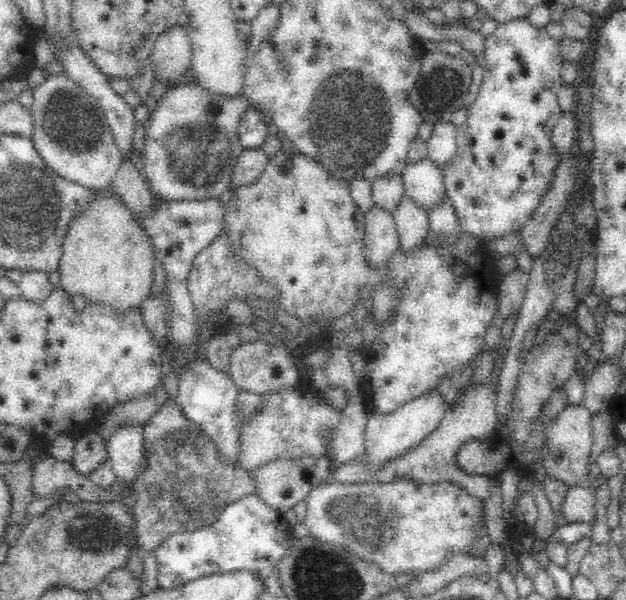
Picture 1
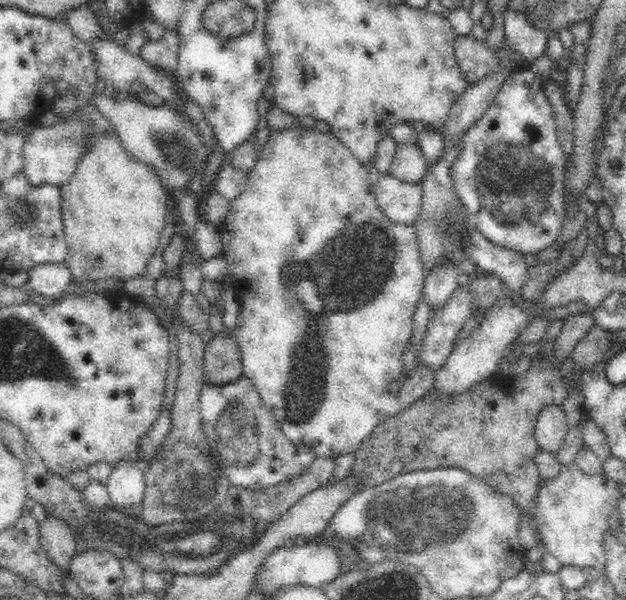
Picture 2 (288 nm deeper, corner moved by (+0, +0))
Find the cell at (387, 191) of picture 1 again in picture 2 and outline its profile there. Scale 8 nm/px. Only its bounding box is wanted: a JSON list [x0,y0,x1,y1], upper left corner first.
[388,142,428,184]

